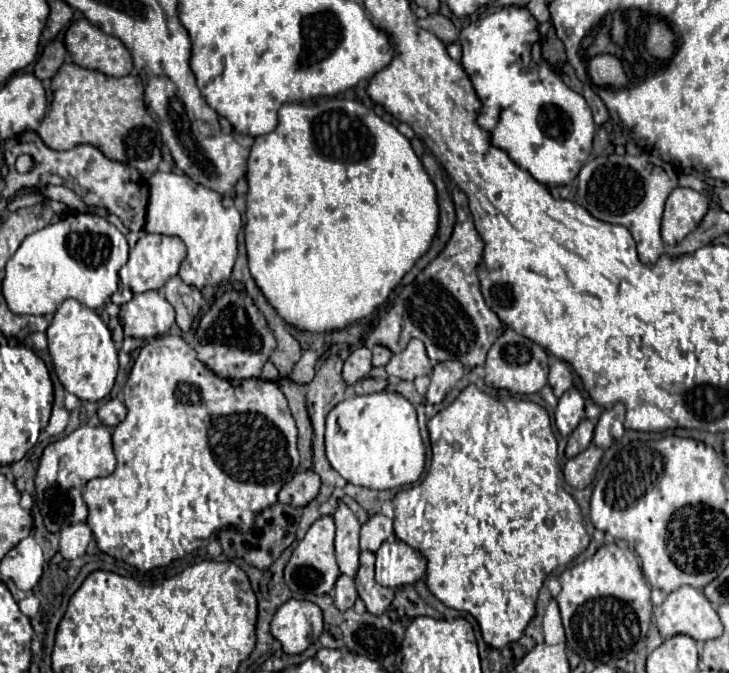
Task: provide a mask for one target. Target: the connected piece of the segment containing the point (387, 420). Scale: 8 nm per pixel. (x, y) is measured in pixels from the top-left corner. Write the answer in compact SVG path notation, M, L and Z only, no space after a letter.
M386 390L340 402L326 418L326 456L332 468L354 486L391 490L414 484L426 464L414 406L402 394Z

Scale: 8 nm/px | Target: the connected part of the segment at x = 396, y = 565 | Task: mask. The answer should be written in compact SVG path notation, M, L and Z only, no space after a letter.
M386 540L376 552L376 582L388 588L414 584L426 572L424 556L400 540Z

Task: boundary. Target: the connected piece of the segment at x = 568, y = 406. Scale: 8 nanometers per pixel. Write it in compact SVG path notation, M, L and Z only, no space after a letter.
M570 388L564 392L564 396L558 400L558 408L554 412L556 428L566 438L572 434L572 430L578 426L578 422L584 418L584 398L576 388Z

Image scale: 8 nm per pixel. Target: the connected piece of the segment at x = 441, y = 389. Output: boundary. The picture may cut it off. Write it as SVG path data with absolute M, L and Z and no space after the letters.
M450 360L450 362L440 362L434 366L434 372L432 372L432 384L426 392L426 398L430 404L440 404L444 400L444 396L454 388L454 384L462 378L464 370L462 370L462 364L456 362L456 360Z

